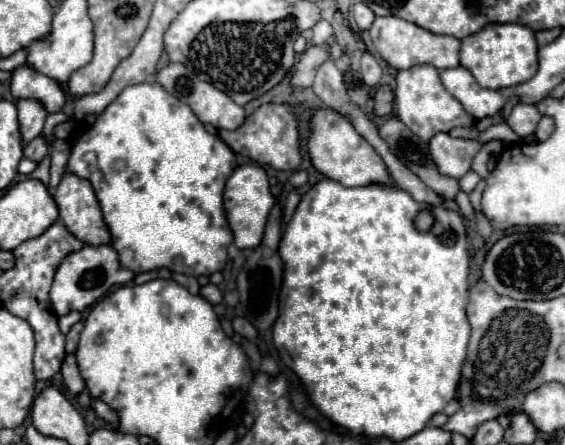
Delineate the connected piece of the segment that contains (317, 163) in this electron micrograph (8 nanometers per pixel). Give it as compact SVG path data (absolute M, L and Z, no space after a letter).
M317 110L311 122L311 138L309 138L309 156L313 166L331 180L341 182L343 186L395 186L391 182L391 174L387 174L387 166L383 166L383 158L375 152L375 148L351 126L347 118L333 110Z

